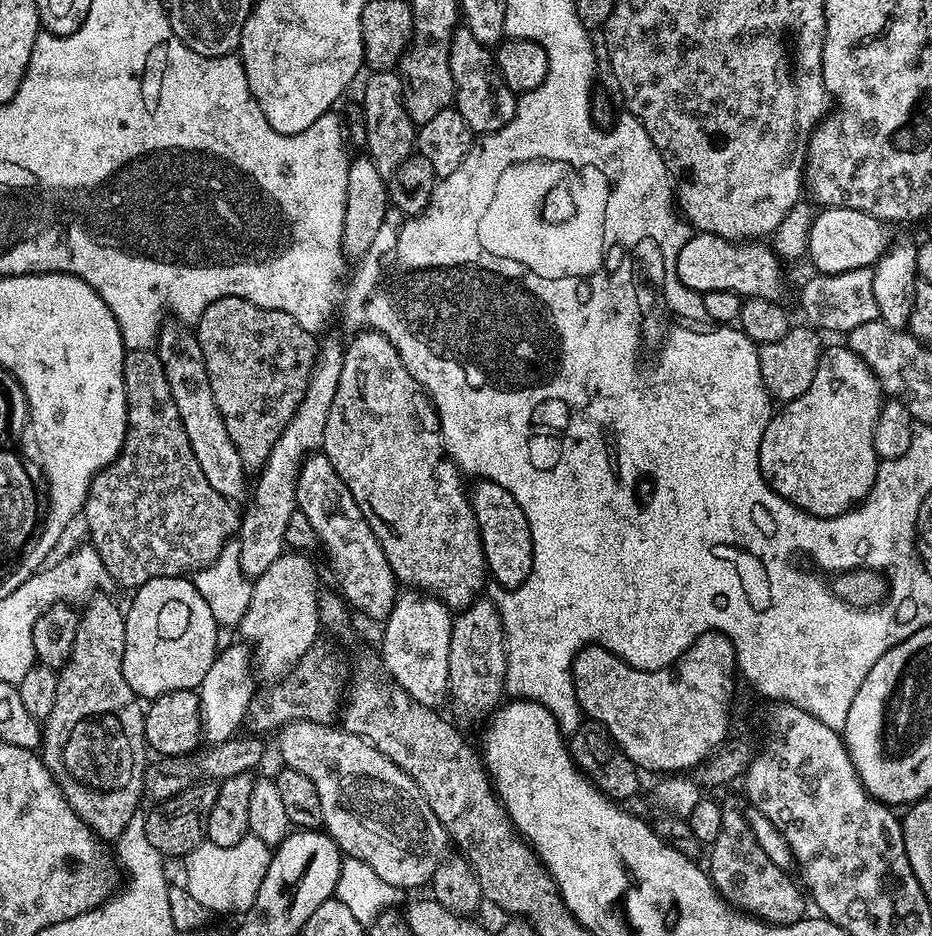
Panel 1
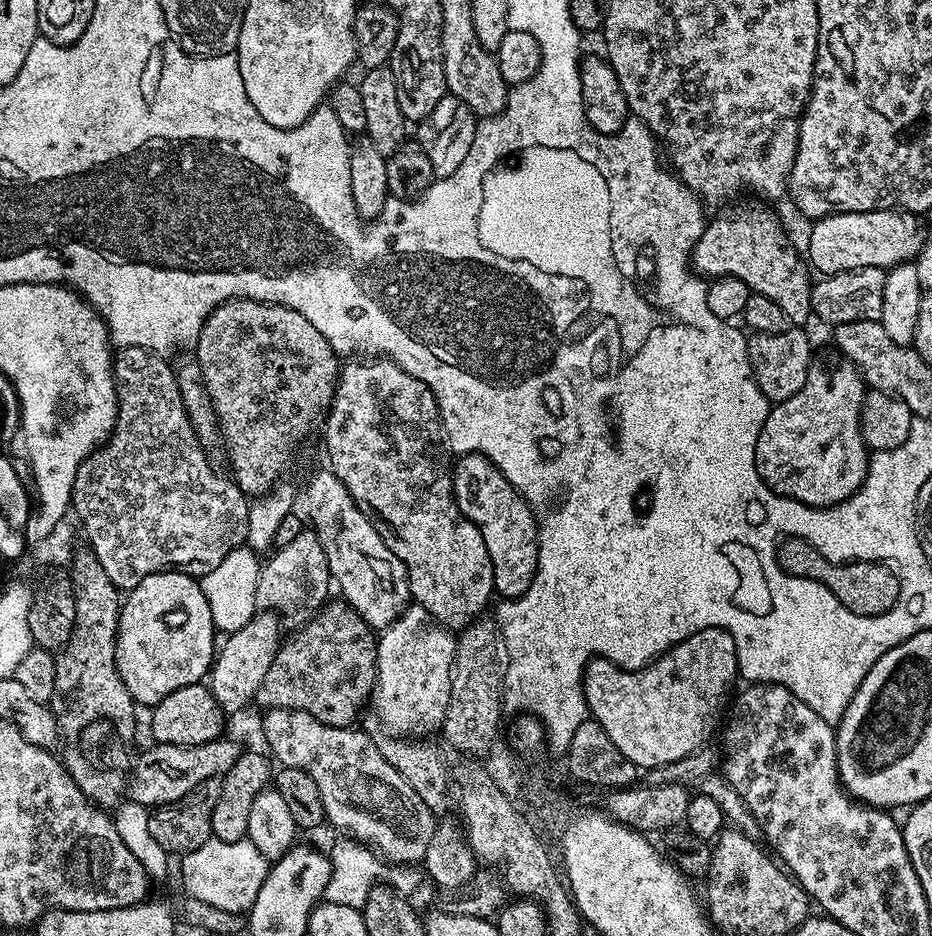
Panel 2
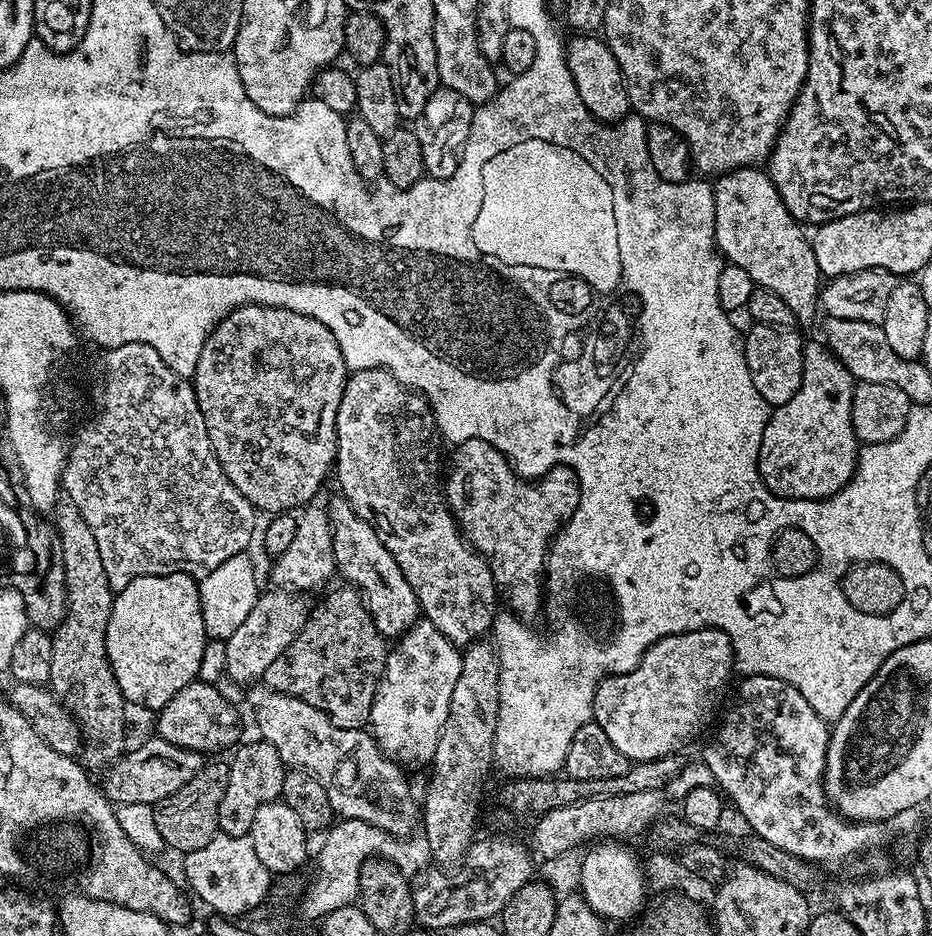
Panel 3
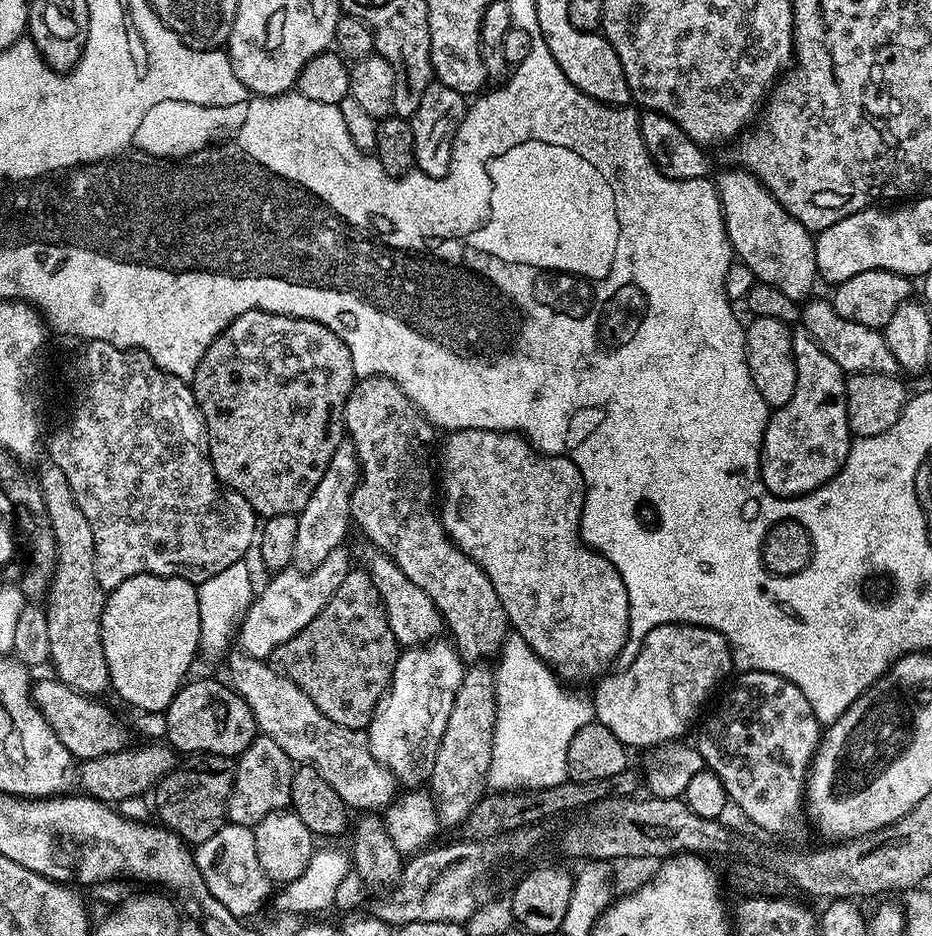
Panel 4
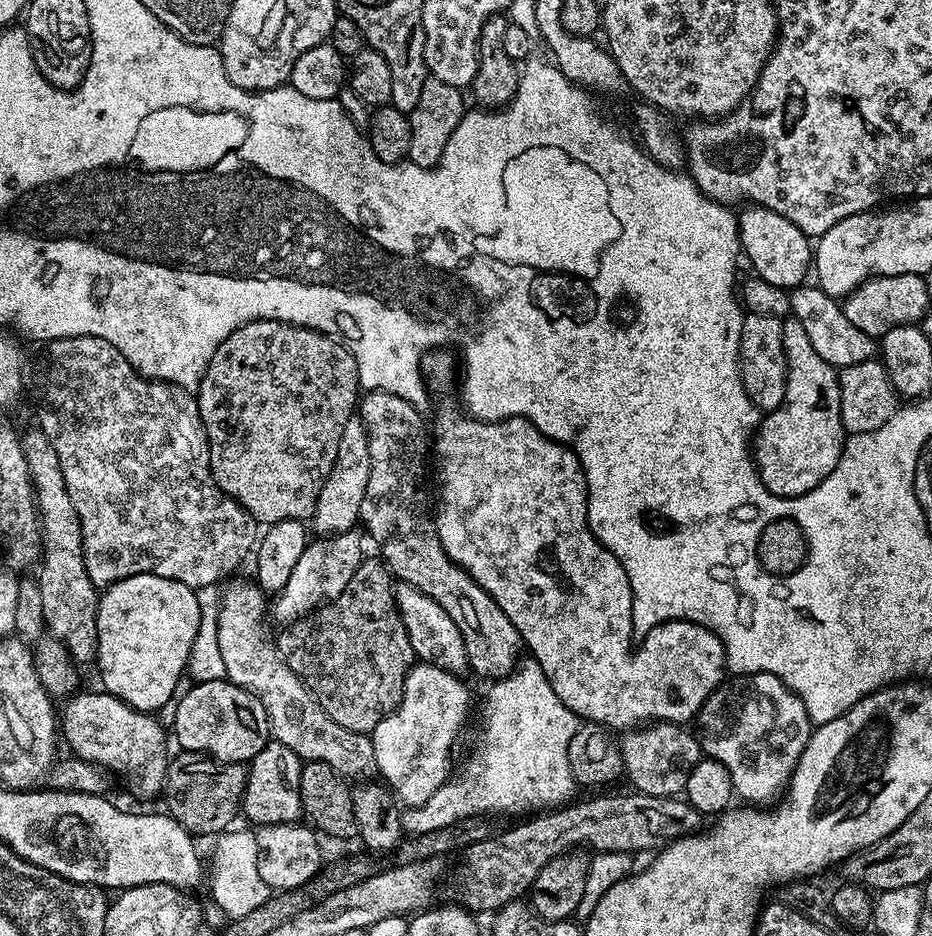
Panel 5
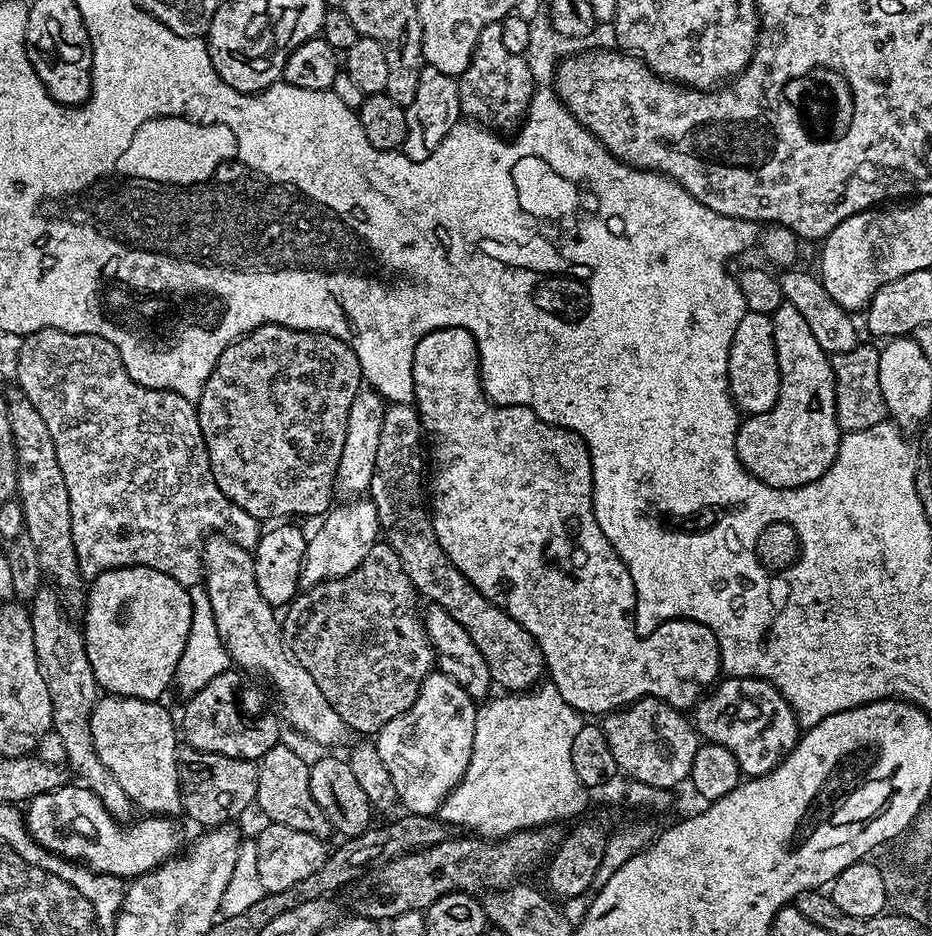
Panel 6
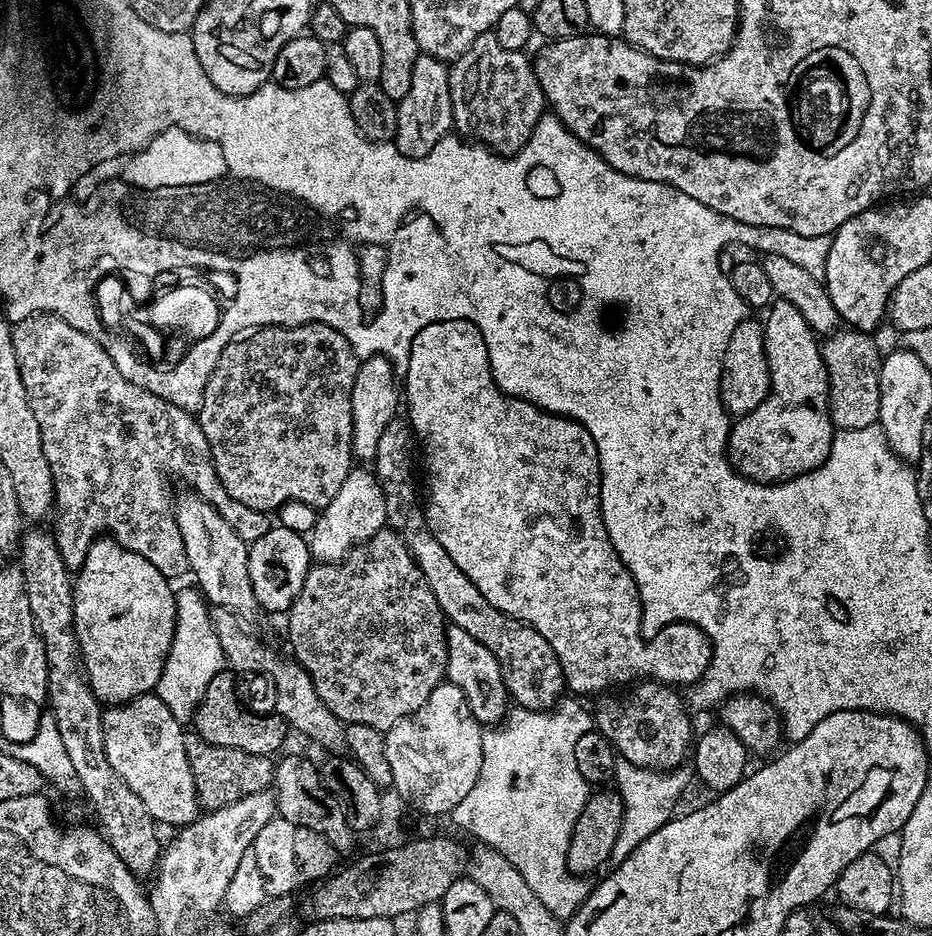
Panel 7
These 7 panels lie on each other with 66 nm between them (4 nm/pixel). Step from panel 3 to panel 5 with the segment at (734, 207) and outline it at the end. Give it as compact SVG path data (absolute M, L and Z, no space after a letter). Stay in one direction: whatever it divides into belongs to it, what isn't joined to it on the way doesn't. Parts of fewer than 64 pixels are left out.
M749 205L742 211L744 212L737 217L741 249L745 257L748 256L755 275L774 286L789 290L805 283L806 274L808 272L809 275L814 260L811 239L794 222L769 208Z

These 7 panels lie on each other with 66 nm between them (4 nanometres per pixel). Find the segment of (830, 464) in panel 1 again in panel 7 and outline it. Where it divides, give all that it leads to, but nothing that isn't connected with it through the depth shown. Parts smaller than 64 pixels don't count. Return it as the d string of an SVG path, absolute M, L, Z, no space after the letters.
M773 299L766 309L766 315L768 317L763 317L762 323L772 391L762 406L758 406L758 410L739 417L728 430L728 461L732 463L732 469L757 484L793 480L795 476L820 468L830 454L834 435L832 415L828 409L828 375L817 333L813 332L810 322L798 314L797 308L785 300Z

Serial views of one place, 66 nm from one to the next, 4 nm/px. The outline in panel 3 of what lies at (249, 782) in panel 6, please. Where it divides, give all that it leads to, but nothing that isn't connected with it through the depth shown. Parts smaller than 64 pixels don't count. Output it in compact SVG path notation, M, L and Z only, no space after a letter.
M205 763L201 772L194 774L182 790L170 794L161 804L154 807L154 826L158 826L158 834L162 834L165 845L169 849L177 848L180 854L194 850L202 850L206 842L210 842L218 834L218 802L222 802L222 794L228 781L228 764Z

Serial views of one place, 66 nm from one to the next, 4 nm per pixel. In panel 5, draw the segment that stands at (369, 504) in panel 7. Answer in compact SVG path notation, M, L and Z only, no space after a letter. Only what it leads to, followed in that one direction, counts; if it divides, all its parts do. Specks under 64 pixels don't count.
M356 530L337 532L325 535L323 538L313 539L302 550L302 558L294 566L286 586L275 593L273 602L270 604L270 616L280 623L280 626L287 626L300 619L301 616L309 615L321 607L325 602L335 600L342 590L354 578L354 570L366 558L366 552L360 545L360 536Z

